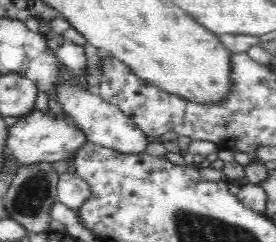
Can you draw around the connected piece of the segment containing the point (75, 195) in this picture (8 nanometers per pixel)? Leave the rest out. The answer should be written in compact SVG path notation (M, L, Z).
M77 172L61 174L56 189L58 202L71 209L81 209L92 200L91 183Z

